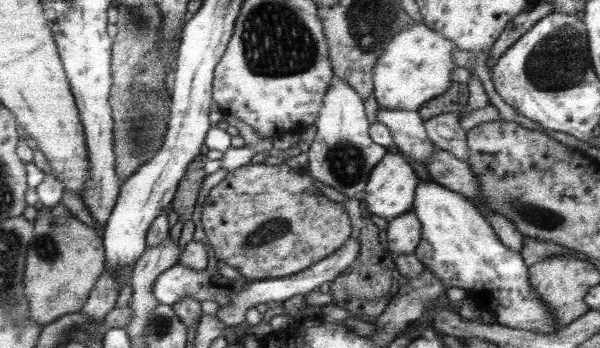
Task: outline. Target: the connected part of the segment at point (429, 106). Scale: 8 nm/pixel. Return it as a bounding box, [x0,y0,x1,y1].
[416,80,467,120]

